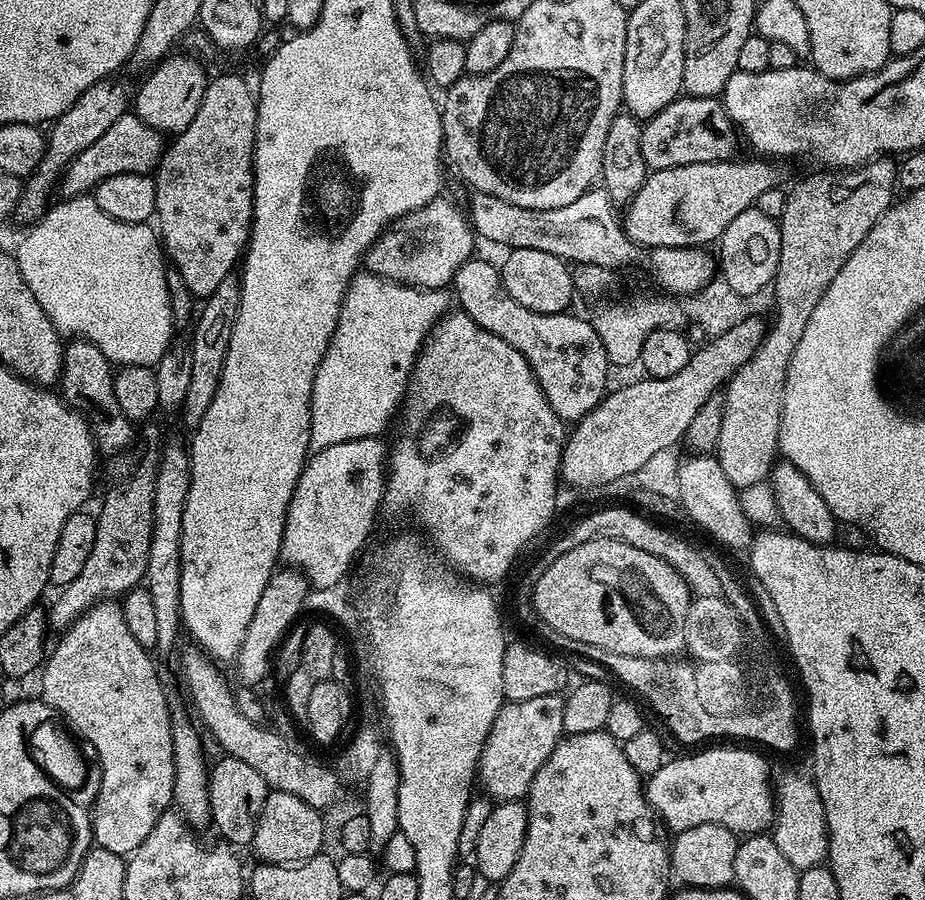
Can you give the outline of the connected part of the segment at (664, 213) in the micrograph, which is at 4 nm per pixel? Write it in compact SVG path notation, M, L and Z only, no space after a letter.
M760 158L740 159L649 171L638 194L634 194L623 209L624 233L644 250L715 245L726 226L730 226L738 214L753 207L758 194L766 194L766 190L779 188L782 184L780 168L776 165L779 163L765 162Z

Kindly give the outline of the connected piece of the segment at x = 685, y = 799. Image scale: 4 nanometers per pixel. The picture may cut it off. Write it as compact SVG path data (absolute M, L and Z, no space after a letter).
M738 746L742 748L708 748L705 752L696 750L693 756L680 756L669 759L667 764L662 766L662 770L658 770L653 776L647 777L646 780L646 795L648 805L651 806L653 812L658 814L658 819L669 833L675 834L682 830L690 830L690 826L702 826L703 824L721 824L729 830L737 834L764 834L771 829L774 823L774 784L770 779L768 781L768 764L756 752L751 752L751 747Z

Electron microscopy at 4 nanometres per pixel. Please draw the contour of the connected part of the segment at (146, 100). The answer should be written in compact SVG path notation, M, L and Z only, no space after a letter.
M191 54L176 55L165 56L151 69L150 74L143 77L144 85L134 92L134 115L165 134L179 134L190 126L190 122L194 122L194 114L198 114L198 106L202 106L210 79L197 57Z

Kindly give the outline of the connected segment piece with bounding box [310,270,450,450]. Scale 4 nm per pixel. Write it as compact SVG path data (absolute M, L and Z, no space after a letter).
M367 270L353 276L344 292L344 301L340 303L338 326L330 338L330 346L312 383L310 445L313 449L381 435L380 431L391 418L392 411L401 407L416 367L416 357L419 356L428 333L449 308L450 296L447 291L438 288L411 288L408 284L387 280L384 276L377 276Z

